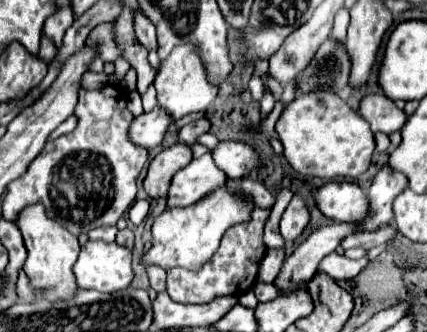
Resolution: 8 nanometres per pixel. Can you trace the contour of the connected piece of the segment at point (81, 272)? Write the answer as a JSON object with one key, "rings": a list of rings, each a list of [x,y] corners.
{"rings":[[[92,242],[82,246],[74,276],[80,288],[92,288],[98,292],[118,292],[132,284],[132,252],[116,242]]]}

